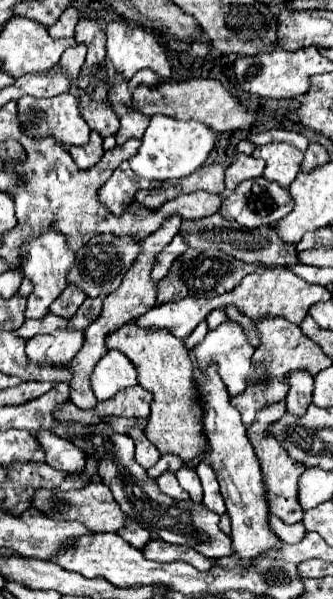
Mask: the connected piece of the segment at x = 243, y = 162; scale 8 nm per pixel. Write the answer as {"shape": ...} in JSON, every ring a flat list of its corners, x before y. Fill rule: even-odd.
{"shape":[[238,153,236,159,232,161,232,165,226,169,226,189,232,191,242,181,246,181,250,177,260,177,262,171,264,171,264,161,262,159,254,159,252,155]]}

